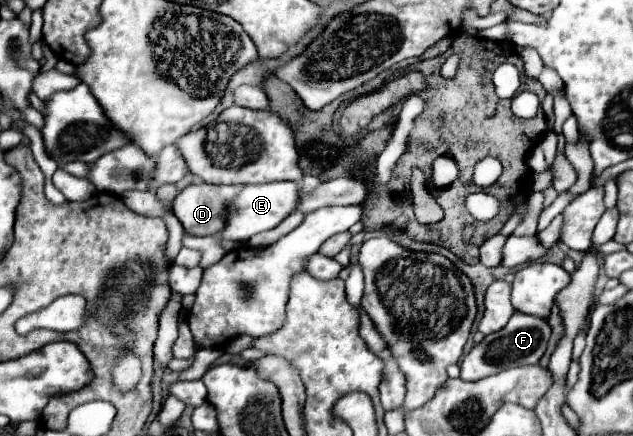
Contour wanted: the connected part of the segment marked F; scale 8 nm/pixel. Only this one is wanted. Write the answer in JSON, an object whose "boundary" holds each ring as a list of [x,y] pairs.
{"boundary":[[[514,311],[514,315],[510,317],[508,325],[496,333],[486,335],[478,345],[474,345],[474,349],[462,359],[460,363],[460,377],[464,381],[478,381],[484,379],[488,375],[496,375],[504,369],[512,369],[512,367],[520,367],[520,365],[532,365],[538,363],[540,357],[546,351],[550,339],[550,325],[540,319],[540,317],[532,317],[526,313],[518,313]]]}

